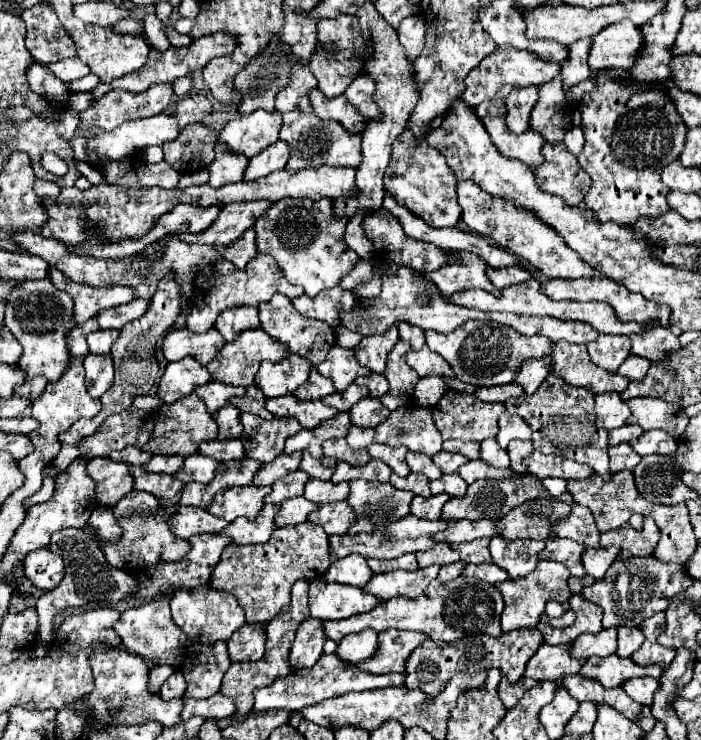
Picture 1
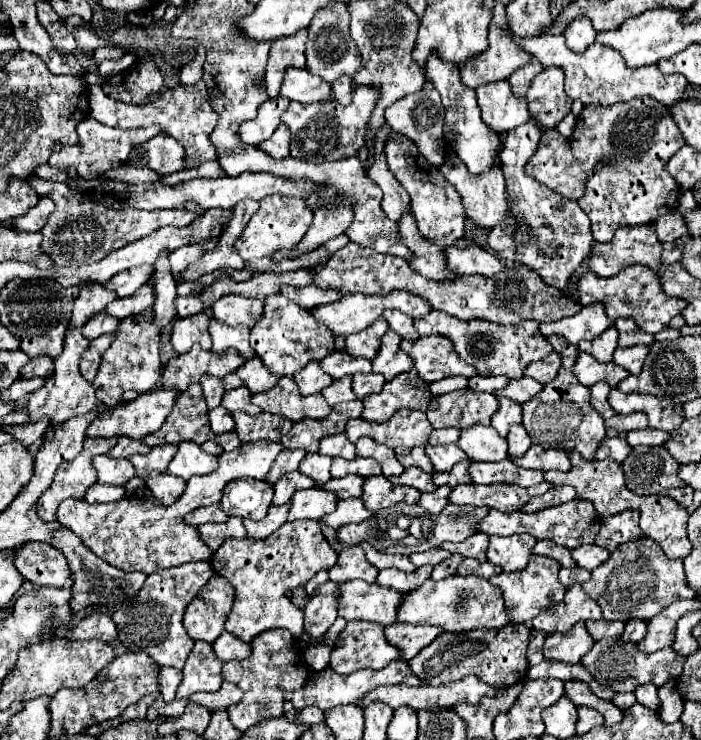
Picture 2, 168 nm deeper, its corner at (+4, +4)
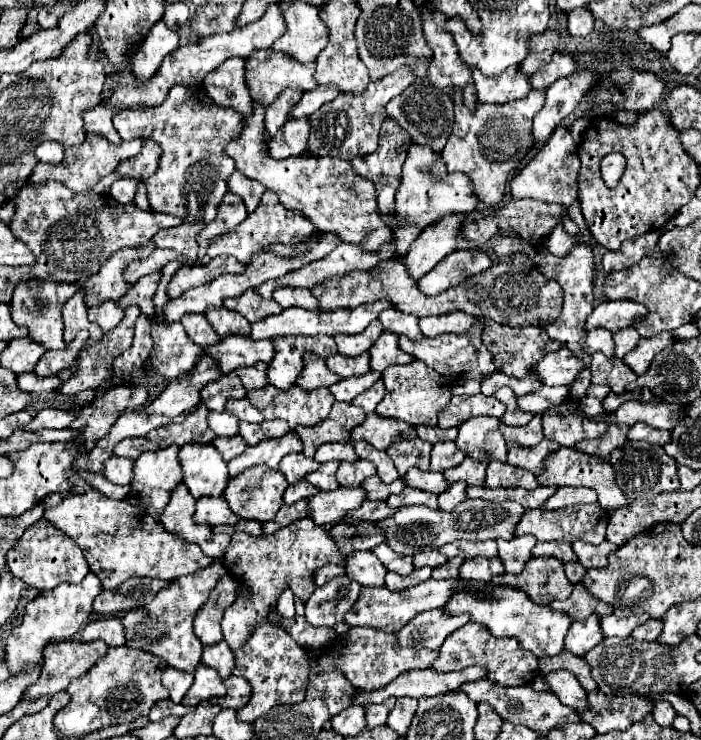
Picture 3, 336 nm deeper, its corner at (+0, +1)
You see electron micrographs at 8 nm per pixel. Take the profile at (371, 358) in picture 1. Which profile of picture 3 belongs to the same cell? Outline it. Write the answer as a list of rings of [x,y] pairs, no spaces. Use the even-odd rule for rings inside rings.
[[[374,319],[374,321],[372,321],[362,333],[358,333],[358,335],[338,335],[338,337],[334,337],[334,339],[336,339],[336,345],[338,345],[338,353],[350,355],[350,357],[360,355],[360,353],[364,353],[364,351],[370,349],[370,345],[380,337],[382,331],[384,331],[384,329],[382,329],[382,323],[380,323],[378,319]]]

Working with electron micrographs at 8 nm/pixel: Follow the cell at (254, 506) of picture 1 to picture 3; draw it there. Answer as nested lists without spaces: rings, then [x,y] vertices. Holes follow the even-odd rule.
[[[258,465],[258,469],[246,469],[246,473],[230,479],[224,489],[224,499],[240,519],[256,519],[264,523],[282,507],[286,487],[288,481],[278,469]]]

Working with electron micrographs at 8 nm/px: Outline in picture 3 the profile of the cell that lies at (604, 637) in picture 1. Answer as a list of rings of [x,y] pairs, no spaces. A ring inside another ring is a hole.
[[[612,613],[602,617],[602,631],[606,637],[628,637],[638,625],[646,623],[648,619],[650,617],[646,617],[646,613],[636,613],[630,617],[616,617]]]

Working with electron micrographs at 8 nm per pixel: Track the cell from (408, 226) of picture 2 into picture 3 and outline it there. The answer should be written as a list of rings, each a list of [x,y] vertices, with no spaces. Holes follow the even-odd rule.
[[[412,145],[406,155],[406,163],[402,167],[400,187],[396,193],[396,211],[402,217],[398,229],[394,229],[394,243],[398,253],[404,255],[410,243],[422,233],[422,229],[438,219],[438,213],[454,213],[476,209],[478,201],[474,201],[474,189],[470,189],[470,179],[464,173],[446,173],[440,153],[434,153],[430,147]]]

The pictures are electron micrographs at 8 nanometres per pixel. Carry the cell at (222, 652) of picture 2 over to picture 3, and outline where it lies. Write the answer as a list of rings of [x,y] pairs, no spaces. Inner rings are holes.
[[[220,641],[220,643],[216,643],[216,645],[204,647],[200,663],[206,665],[206,667],[216,669],[218,675],[220,675],[222,679],[226,679],[226,677],[232,673],[232,669],[234,669],[234,653],[232,653],[230,647],[226,645],[226,641]]]

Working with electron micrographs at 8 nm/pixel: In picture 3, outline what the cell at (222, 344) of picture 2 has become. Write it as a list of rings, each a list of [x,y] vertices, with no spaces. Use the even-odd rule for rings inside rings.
[[[220,307],[220,309],[206,309],[206,319],[212,323],[212,327],[224,337],[226,333],[236,333],[236,335],[248,335],[248,321],[238,315],[238,313],[232,313],[228,311],[226,307]]]

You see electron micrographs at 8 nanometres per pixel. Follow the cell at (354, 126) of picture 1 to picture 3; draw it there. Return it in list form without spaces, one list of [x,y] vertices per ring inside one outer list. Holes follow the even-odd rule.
[[[256,49],[244,65],[244,79],[246,79],[246,87],[250,91],[252,101],[258,101],[258,105],[268,107],[276,95],[284,89],[302,89],[302,91],[310,91],[314,87],[318,87],[316,79],[314,79],[314,63],[310,65],[302,65],[300,61],[294,61],[294,57],[286,57],[286,53],[274,53],[274,49]]]

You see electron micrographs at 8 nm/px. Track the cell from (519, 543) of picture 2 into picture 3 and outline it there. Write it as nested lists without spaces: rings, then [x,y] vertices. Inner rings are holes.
[[[530,535],[514,537],[510,541],[498,541],[498,557],[502,559],[506,573],[522,573],[526,561],[532,557],[532,547],[536,545],[536,539]]]

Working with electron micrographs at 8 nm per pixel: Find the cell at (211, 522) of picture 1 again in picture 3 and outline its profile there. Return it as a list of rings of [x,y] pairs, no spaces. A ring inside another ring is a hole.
[[[202,497],[196,503],[194,519],[204,525],[236,525],[240,519],[230,511],[224,497]]]

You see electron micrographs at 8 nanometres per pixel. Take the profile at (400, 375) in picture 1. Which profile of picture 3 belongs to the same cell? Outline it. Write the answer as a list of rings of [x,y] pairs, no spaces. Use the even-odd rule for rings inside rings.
[[[384,331],[368,353],[370,353],[370,367],[374,371],[384,371],[388,365],[404,365],[414,359],[398,349],[398,335],[390,331]]]

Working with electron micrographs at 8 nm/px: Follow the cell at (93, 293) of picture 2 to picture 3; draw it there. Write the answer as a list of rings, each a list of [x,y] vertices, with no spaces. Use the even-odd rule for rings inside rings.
[[[118,249],[118,253],[112,253],[108,257],[108,261],[102,265],[100,273],[96,273],[94,277],[86,279],[84,287],[86,287],[86,307],[92,307],[92,305],[100,305],[104,301],[118,301],[128,285],[122,277],[124,269],[128,263],[136,261],[138,259],[138,249]]]

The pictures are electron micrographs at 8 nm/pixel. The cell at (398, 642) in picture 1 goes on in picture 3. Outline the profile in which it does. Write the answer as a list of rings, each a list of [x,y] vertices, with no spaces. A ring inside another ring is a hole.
[[[430,609],[426,613],[418,613],[410,619],[398,633],[398,643],[402,647],[416,647],[416,649],[440,649],[444,639],[466,625],[470,617],[464,615],[450,615],[444,609]]]

